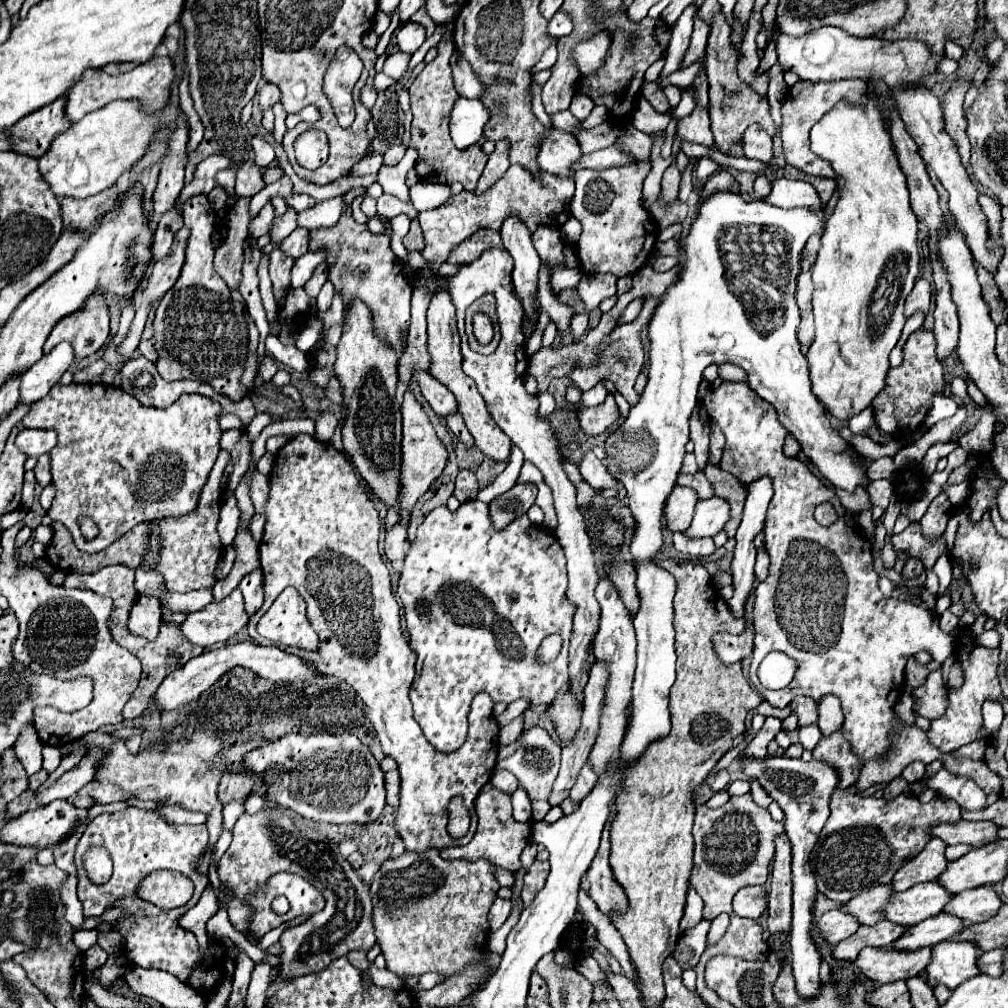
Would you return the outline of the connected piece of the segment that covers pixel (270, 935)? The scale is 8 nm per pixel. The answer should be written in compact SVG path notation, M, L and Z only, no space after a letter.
M310 915L299 916L295 919L293 919L293 920L285 922L281 926L269 931L267 934L265 934L263 936L261 941L257 944L258 948L260 948L263 951L267 950L267 948L271 944L274 944L275 942L278 942L282 932L286 928L289 928L291 926L299 925L299 924L303 923L304 921L306 921L309 917L310 917Z

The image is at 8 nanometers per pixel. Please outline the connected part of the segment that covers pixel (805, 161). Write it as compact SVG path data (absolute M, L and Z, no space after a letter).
M861 78L817 82L817 84L799 80L795 86L787 88L785 94L783 94L783 106L781 106L783 124L779 128L779 136L781 136L781 142L783 142L783 152L785 152L787 164L791 164L791 166L795 166L795 168L799 168L807 174L813 174L813 176L835 178L835 172L833 172L831 164L811 152L811 148L809 148L809 130L815 122L819 122L827 114L827 110L833 110L833 106L841 100L845 100L849 104L863 104L867 100L865 92L867 92L867 82L861 80Z

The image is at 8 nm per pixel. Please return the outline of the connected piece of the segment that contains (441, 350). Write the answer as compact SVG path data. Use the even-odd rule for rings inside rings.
M445 290L435 294L435 298L431 300L429 310L427 310L427 326L429 326L429 330L427 330L429 332L429 354L433 358L431 376L435 376L443 386L447 386L453 392L453 396L457 400L457 410L463 416L465 426L475 440L475 446L497 462L507 460L509 452L511 452L511 440L507 438L507 434L503 434L503 430L499 430L499 426L495 424L491 414L487 414L487 408L483 406L483 398L479 398L479 392L475 390L475 382L471 382L471 378L467 378L467 374L463 374L463 370L461 370L455 306L453 306L451 298L447 298Z

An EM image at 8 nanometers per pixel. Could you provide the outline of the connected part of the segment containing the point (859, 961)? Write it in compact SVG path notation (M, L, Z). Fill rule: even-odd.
M863 948L855 958L855 970L867 980L889 984L897 980L907 980L913 974L921 974L929 958L929 948L921 948L915 952L897 952L891 948Z

